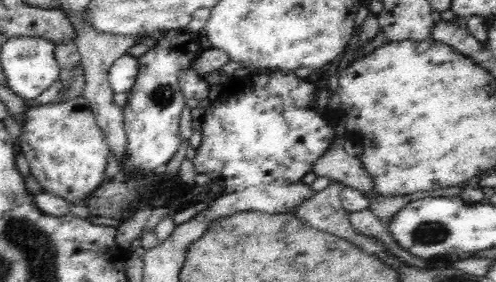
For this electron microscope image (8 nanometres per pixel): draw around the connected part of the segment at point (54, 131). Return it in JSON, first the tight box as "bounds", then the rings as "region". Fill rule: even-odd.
{"bounds":[20,96,110,209],"region":[[[83,96],[29,107],[21,127],[20,150],[43,192],[63,197],[76,209],[104,184],[110,148],[103,131],[97,126],[89,102]]]}

